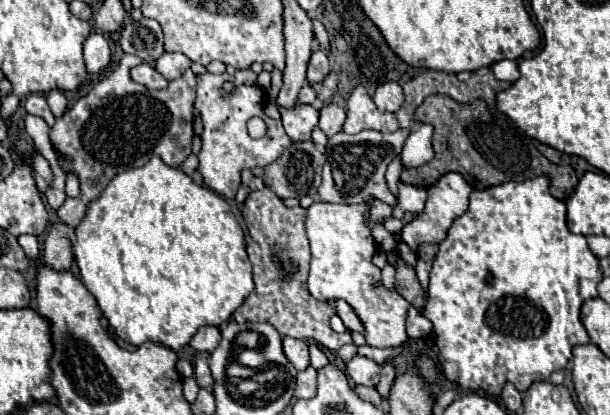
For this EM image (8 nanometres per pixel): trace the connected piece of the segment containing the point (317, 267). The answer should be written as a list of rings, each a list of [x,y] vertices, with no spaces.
[[[313,202],[307,208],[307,236],[313,254],[309,270],[309,292],[317,300],[347,300],[365,324],[367,344],[377,348],[397,346],[407,340],[405,318],[409,302],[397,290],[383,286],[381,270],[371,262],[377,246],[371,236],[371,224],[363,222],[363,214],[367,210],[367,204],[345,206],[325,202]]]

